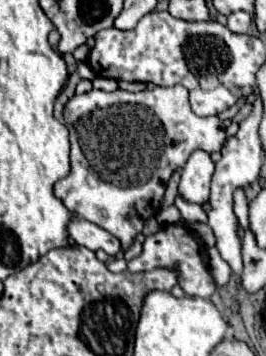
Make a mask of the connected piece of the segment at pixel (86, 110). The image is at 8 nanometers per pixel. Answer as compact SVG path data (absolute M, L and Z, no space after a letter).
M183 85L155 87L151 91L129 93L117 91L89 91L69 99L63 111L65 125L69 129L71 143L71 171L67 177L55 183L55 197L71 211L71 215L91 221L109 231L121 241L121 251L127 251L135 237L143 231L147 219L159 213L165 187L177 167L183 167L195 149L209 153L221 151L227 135L219 117L197 117L189 107L189 93Z

